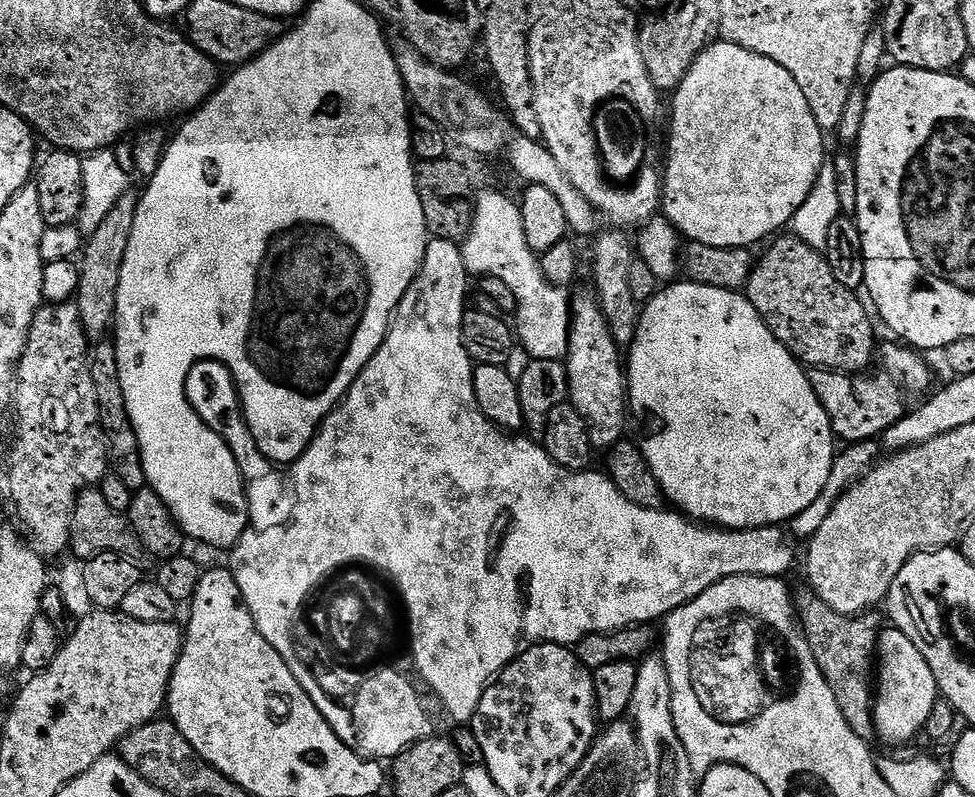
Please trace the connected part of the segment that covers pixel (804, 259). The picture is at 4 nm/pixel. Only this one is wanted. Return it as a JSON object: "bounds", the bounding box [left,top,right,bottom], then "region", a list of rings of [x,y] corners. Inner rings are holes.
{"bounds":[746,235,876,374],"region":[[[784,235],[773,239],[767,245],[769,248],[765,250],[764,257],[761,260],[759,257],[758,262],[752,265],[746,295],[754,310],[758,310],[766,326],[792,351],[792,355],[801,364],[849,374],[860,374],[871,369],[872,355],[876,352],[876,332],[872,329],[872,320],[868,317],[869,309],[865,301],[860,301],[853,289],[842,286],[842,282],[834,278],[834,270],[830,270],[828,257],[821,249],[811,248],[800,240],[799,235]]]}

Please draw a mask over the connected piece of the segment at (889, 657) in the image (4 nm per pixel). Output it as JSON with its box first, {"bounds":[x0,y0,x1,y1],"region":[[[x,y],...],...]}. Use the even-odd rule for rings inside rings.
{"bounds":[872,626,938,744],"region":[[[888,626],[881,631],[878,645],[878,675],[874,680],[874,703],[872,705],[872,722],[877,737],[881,736],[888,744],[908,744],[917,735],[923,733],[926,718],[930,718],[930,710],[934,710],[938,699],[936,679],[918,646],[906,638],[895,626]]]}

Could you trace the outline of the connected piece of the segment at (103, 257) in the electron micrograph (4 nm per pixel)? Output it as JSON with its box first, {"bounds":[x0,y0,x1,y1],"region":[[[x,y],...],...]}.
{"bounds":[74,190,140,338],"region":[[[129,190],[122,194],[98,230],[87,237],[78,260],[80,284],[75,292],[74,303],[82,318],[84,331],[92,338],[103,337],[107,333],[104,331],[113,327],[116,318],[118,278],[122,278],[122,262],[126,258],[126,246],[130,246],[130,234],[136,228],[134,218],[140,205],[140,196],[134,192]]]}

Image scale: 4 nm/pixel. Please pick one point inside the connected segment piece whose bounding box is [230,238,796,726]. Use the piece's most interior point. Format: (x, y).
(410, 474)

